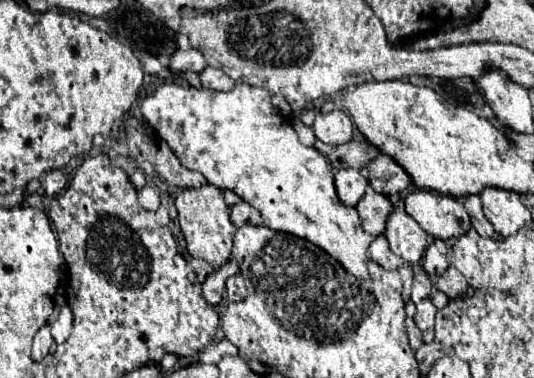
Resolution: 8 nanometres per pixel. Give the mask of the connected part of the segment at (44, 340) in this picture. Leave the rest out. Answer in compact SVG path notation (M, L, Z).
M44 325L44 327L36 333L36 337L34 337L32 359L34 359L34 361L42 361L42 359L48 355L52 343L54 343L54 339L52 339L52 335L50 335L50 327Z

